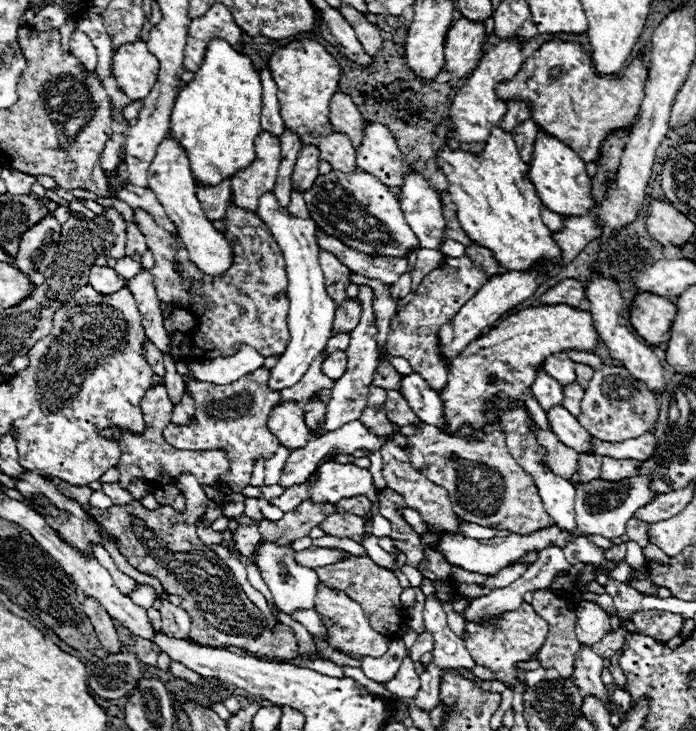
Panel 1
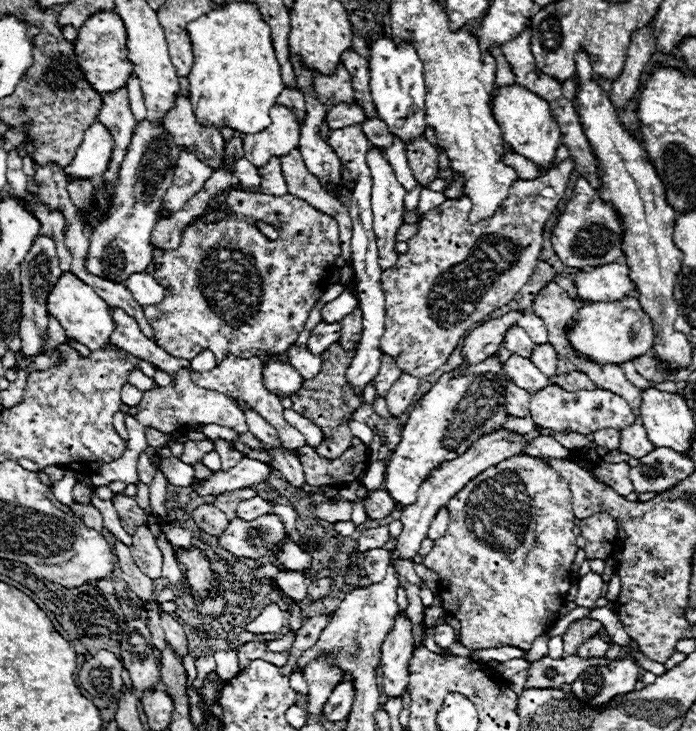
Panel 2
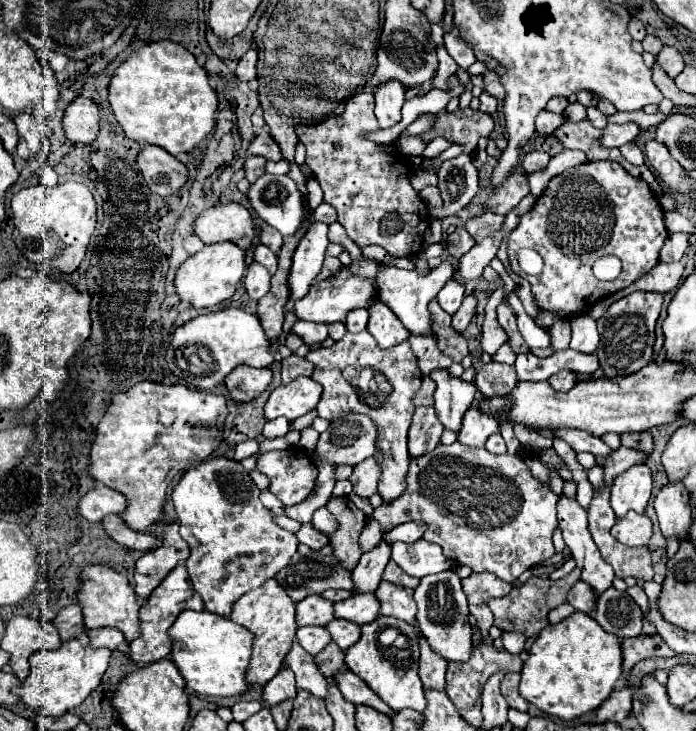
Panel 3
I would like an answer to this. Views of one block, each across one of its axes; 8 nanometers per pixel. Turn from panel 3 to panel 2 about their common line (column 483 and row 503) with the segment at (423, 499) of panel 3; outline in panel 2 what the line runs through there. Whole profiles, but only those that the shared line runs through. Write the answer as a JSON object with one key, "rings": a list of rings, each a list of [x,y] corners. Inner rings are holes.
{"rings":[[[512,456],[508,460],[502,460],[500,464],[488,468],[486,472],[482,472],[480,476],[472,478],[450,502],[448,502],[448,530],[444,532],[444,536],[440,540],[434,542],[434,548],[432,552],[428,554],[428,558],[424,558],[424,564],[428,568],[432,568],[434,572],[438,572],[440,576],[440,598],[442,598],[442,606],[444,610],[458,618],[460,624],[462,624],[462,634],[460,634],[460,644],[470,648],[470,650],[482,650],[482,648],[502,648],[502,646],[518,646],[522,650],[530,650],[534,640],[538,636],[542,636],[556,620],[558,620],[558,610],[560,606],[566,602],[566,594],[568,594],[568,588],[572,584],[572,572],[570,572],[570,566],[574,562],[574,556],[578,552],[578,546],[576,546],[576,536],[574,536],[574,512],[572,512],[572,494],[570,494],[570,488],[566,484],[566,480],[556,472],[552,470],[544,456]]]}

